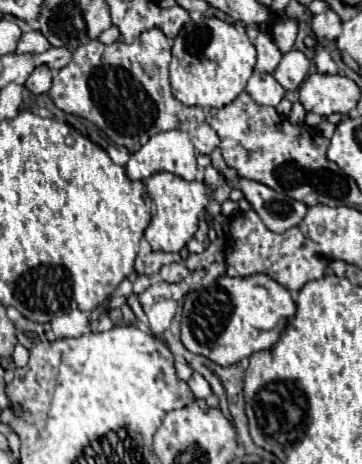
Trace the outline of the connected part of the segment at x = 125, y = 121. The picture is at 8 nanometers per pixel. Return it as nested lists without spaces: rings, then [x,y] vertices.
[[[150,28],[142,32],[132,44],[126,44],[120,40],[110,46],[98,40],[88,42],[88,46],[78,46],[72,52],[70,64],[54,72],[54,82],[48,96],[60,110],[94,122],[114,140],[114,144],[126,146],[130,154],[140,150],[140,146],[144,146],[148,138],[152,138],[154,134],[160,134],[166,130],[183,130],[190,136],[197,154],[210,155],[220,146],[220,138],[211,126],[206,124],[206,116],[202,108],[184,106],[172,96],[170,78],[168,78],[168,64],[172,59],[171,48],[170,38],[158,28]]]

